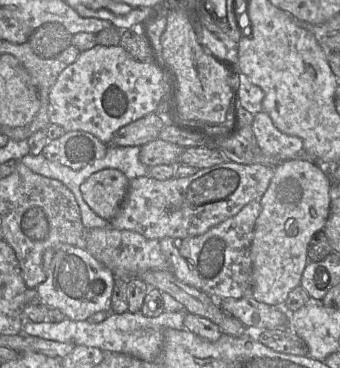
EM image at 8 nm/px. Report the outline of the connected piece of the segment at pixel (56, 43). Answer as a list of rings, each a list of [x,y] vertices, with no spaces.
[[[50,22],[37,28],[29,37],[27,43],[36,55],[50,59],[57,57],[72,45],[73,36],[61,24]]]

